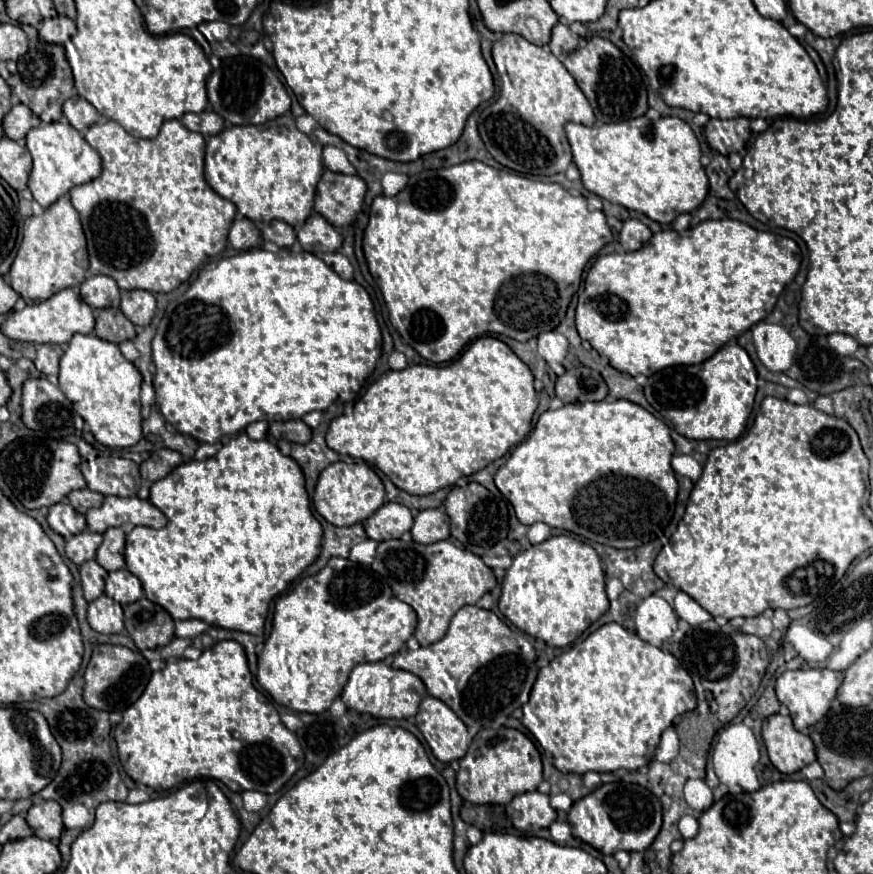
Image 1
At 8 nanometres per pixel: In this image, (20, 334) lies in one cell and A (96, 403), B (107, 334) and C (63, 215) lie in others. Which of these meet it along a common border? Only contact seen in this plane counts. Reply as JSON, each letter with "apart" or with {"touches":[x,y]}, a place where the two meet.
{"A":{"touches":[77,334]},"B":{"touches":[94,323]},"C":{"touches":[52,295]}}

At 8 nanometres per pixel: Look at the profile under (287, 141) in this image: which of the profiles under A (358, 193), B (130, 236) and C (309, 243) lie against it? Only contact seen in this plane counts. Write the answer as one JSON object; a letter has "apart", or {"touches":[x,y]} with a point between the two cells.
{"A":{"touches":[315,190]},"B":{"touches":[210,185]},"C":{"touches":[305,220]}}

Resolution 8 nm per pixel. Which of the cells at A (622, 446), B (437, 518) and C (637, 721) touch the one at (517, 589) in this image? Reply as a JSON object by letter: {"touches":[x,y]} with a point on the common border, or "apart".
{"A":{"touches":[578,537]},"B":"apart","C":{"touches":[568,646]}}

